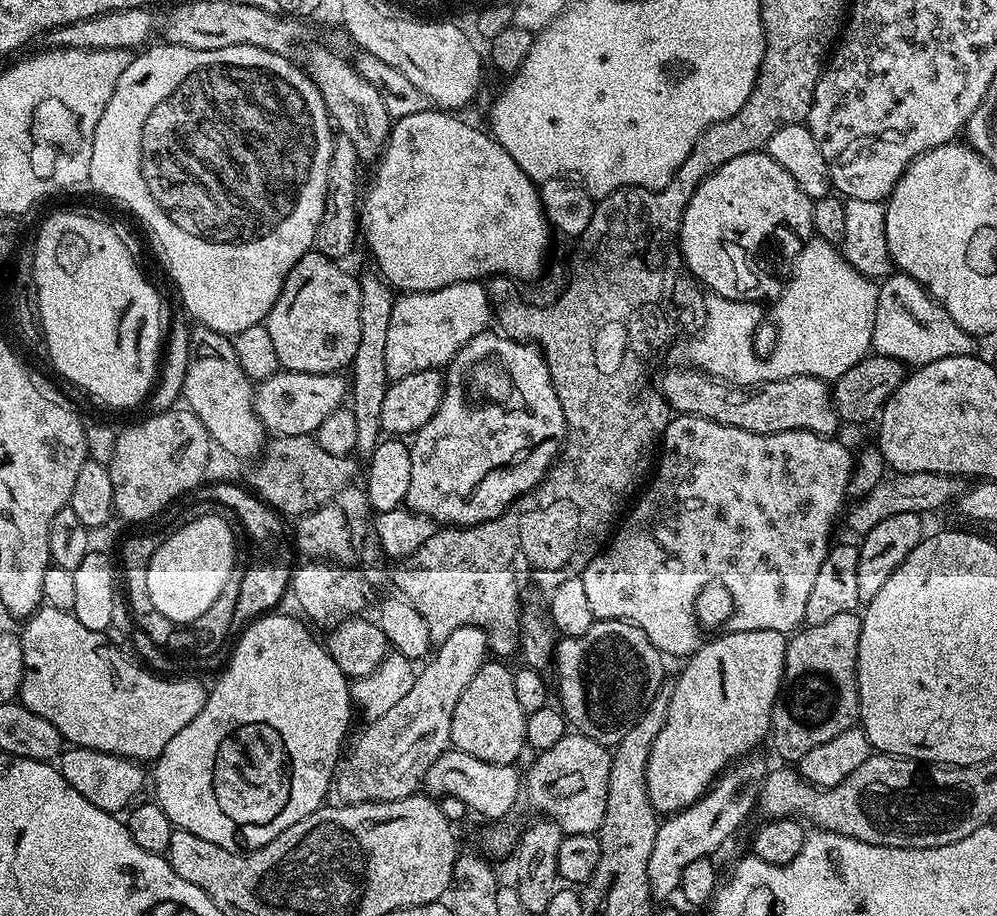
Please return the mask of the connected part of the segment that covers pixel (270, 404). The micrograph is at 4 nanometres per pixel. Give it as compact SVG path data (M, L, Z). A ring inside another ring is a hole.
M301 372L274 373L270 378L259 381L254 388L256 413L265 429L276 436L311 436L329 414L334 414L345 403L350 384L343 375L302 374Z

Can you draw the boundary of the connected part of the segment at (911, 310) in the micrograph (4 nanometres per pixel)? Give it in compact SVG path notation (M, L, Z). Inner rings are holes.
M894 272L879 283L879 298L871 336L871 349L905 365L920 367L941 358L979 353L979 341L962 330L944 307L928 295L927 289L907 273Z

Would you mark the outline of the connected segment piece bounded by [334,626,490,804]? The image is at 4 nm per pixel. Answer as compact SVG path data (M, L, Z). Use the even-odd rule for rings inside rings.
M462 626L454 630L450 638L439 641L435 652L427 661L429 664L417 671L414 686L410 686L406 698L401 698L391 710L386 710L382 718L371 721L367 725L369 728L361 734L360 741L353 746L352 753L350 748L346 759L339 765L334 776L334 792L335 795L337 792L341 796L339 799L343 803L365 804L379 800L401 800L407 796L417 795L428 767L442 753L449 751L452 743L450 722L454 718L454 706L458 706L458 698L462 690L470 686L470 678L474 678L474 674L478 674L478 670L489 659L488 634L482 628Z

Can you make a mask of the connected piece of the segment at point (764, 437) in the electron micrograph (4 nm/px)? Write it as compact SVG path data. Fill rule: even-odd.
M683 414L673 415L668 421L663 441L658 449L658 463L655 465L654 475L651 477L652 485L650 485L650 480L647 487L643 489L644 497L642 497L642 492L639 499L631 505L632 513L630 513L630 508L627 515L619 521L618 527L606 547L584 567L582 579L586 586L586 598L590 601L593 617L596 620L624 620L628 624L638 626L638 630L642 630L642 634L646 634L646 638L650 638L650 642L654 642L656 649L665 657L687 658L702 643L702 637L700 637L702 629L700 623L696 621L698 594L702 594L702 588L707 584L721 584L726 586L726 590L730 590L730 594L734 598L734 610L728 619L727 631L774 630L785 634L795 633L804 624L806 601L811 588L814 587L818 569L822 567L822 562L826 562L826 554L830 541L833 539L833 537L831 538L832 527L835 526L839 516L841 519L842 509L845 507L844 500L846 501L848 496L854 452L853 449L848 449L846 445L839 444L838 441L839 439L819 436L813 432L754 434L750 430L742 430L729 424L719 424L710 418Z

